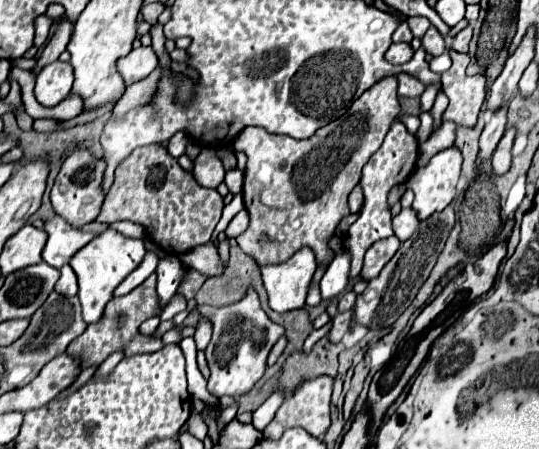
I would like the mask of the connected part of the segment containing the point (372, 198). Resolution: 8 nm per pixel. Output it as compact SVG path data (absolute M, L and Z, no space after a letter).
M399 121L393 123L383 145L371 155L371 159L367 161L367 165L363 167L363 173L361 173L359 185L363 187L363 193L365 193L365 207L363 207L363 213L359 215L359 218L349 227L347 239L343 241L343 247L351 249L351 253L353 253L351 279L359 277L361 265L363 265L363 255L367 253L367 249L379 239L393 235L391 211L387 207L387 193L393 185L403 183L411 175L415 161L417 161L417 139L415 139L415 135L407 133L407 127L403 123L399 123Z

